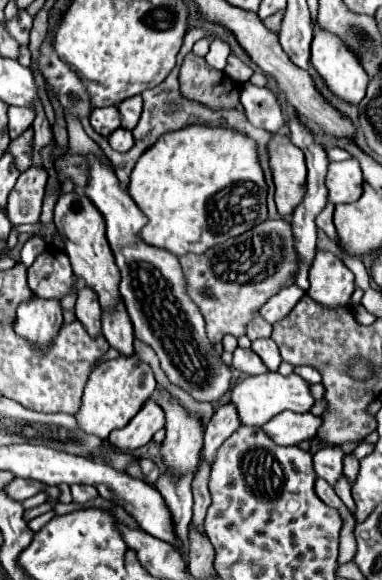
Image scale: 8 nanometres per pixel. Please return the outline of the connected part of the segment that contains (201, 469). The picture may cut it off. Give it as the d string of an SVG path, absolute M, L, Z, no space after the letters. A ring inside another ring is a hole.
M202 457L202 465L198 465L198 473L192 481L192 495L194 495L194 517L192 523L196 529L204 531L202 523L210 505L210 493L208 493L208 477L210 477L210 463Z

